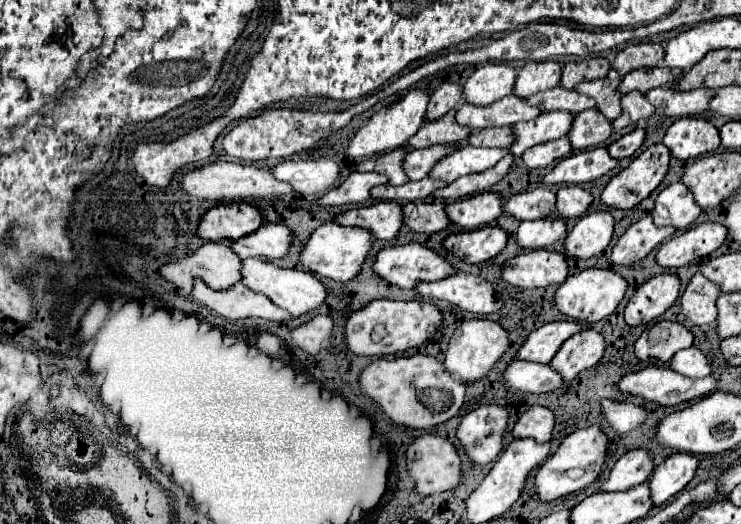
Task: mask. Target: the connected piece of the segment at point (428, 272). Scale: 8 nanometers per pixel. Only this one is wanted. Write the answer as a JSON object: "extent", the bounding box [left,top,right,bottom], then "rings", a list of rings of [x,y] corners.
{"extent":[374,243,456,289],"rings":[[[420,243],[382,249],[376,257],[374,271],[402,289],[414,289],[420,281],[440,281],[456,275],[456,269],[444,257]]]}

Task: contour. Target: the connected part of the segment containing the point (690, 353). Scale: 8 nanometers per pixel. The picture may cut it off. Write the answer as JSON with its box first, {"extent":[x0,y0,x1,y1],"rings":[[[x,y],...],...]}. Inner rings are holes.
{"extent":[670,347,712,377],"rings":[[[688,347],[678,351],[672,361],[670,367],[686,377],[706,377],[712,373],[712,361],[706,353],[702,353],[696,347]]]}

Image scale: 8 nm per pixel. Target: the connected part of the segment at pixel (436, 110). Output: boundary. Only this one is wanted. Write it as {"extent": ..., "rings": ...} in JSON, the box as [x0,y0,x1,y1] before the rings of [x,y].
{"extent":[426,83,462,121],"rings":[[[442,83],[428,101],[428,109],[426,109],[426,121],[436,121],[442,115],[446,115],[450,109],[454,109],[456,105],[460,105],[462,101],[462,91],[458,83]]]}

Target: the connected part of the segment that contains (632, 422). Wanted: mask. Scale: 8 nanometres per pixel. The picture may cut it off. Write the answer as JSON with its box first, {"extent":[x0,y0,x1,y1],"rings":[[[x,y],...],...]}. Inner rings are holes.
{"extent":[602,401,648,433],"rings":[[[602,401],[602,413],[618,433],[628,433],[646,421],[648,411],[634,403]]]}

